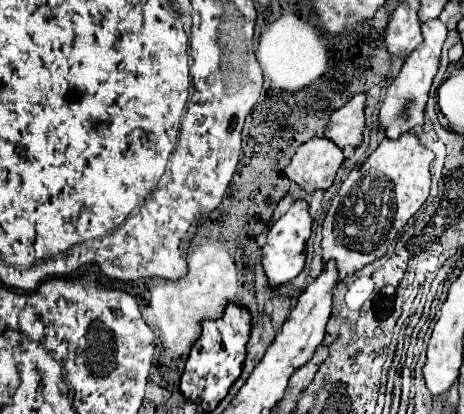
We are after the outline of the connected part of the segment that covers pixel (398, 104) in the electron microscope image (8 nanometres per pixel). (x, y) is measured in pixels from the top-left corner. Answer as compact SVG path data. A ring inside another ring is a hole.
M433 19L433 21L423 23L421 33L423 33L423 43L405 59L399 75L387 87L385 99L379 105L377 121L379 121L381 129L385 131L385 137L389 137L389 139L397 139L403 133L415 131L415 129L423 127L423 121L425 121L427 93L431 89L431 81L433 81L437 67L439 67L439 55L441 55L441 47L445 43L445 37L447 37L447 27L439 19Z

